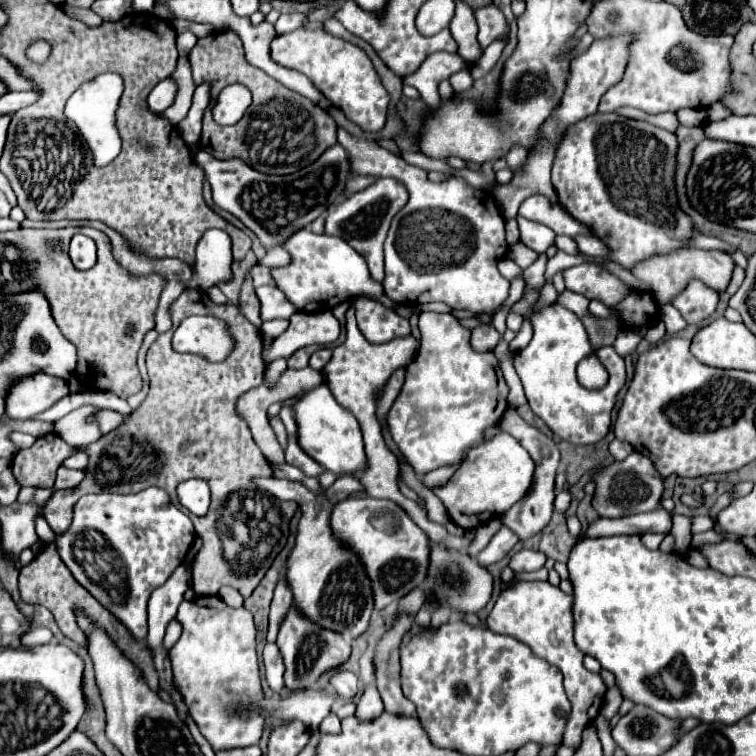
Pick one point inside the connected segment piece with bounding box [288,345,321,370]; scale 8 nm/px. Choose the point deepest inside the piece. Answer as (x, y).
(299, 359)

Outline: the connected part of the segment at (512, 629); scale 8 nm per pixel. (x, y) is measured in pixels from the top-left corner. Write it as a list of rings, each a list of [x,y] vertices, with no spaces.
[[[514,582],[506,590],[502,590],[500,598],[496,600],[488,620],[488,628],[496,634],[512,636],[532,648],[532,652],[550,664],[558,666],[564,674],[564,688],[566,696],[572,702],[572,712],[566,724],[564,734],[564,746],[578,750],[580,748],[580,734],[586,728],[586,722],[596,718],[600,712],[600,706],[604,702],[606,684],[602,682],[600,674],[588,672],[582,664],[584,652],[578,650],[574,644],[574,614],[572,614],[572,596],[562,592],[558,586],[552,586],[550,582]]]

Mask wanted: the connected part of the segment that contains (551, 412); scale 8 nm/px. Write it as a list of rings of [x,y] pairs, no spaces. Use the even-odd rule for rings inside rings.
[[[550,304],[538,314],[530,316],[530,322],[534,328],[534,336],[524,350],[514,354],[512,362],[524,386],[524,392],[528,392],[532,412],[538,414],[556,436],[574,446],[600,442],[610,430],[616,396],[626,384],[624,358],[620,358],[614,352],[614,348],[594,350],[576,314],[558,304]],[[592,354],[598,356],[600,362],[606,364],[610,372],[610,380],[602,390],[582,388],[580,382],[576,380],[576,364]]]

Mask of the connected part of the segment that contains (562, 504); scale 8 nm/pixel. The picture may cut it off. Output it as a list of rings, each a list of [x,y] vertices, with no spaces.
[[[563,490],[562,492],[557,493],[554,500],[555,512],[560,514],[565,513],[570,506],[571,499],[572,497],[569,490]]]

